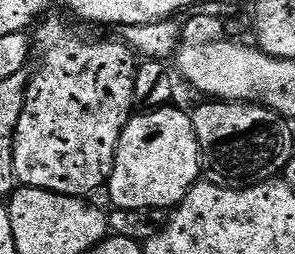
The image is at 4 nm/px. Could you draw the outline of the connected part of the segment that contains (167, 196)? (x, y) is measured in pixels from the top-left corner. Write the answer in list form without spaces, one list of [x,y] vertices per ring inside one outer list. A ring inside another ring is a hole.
[[[165,105],[145,110],[145,115],[133,114],[126,129],[122,129],[122,137],[118,141],[118,149],[114,157],[112,176],[106,184],[106,192],[112,198],[112,207],[121,211],[149,211],[150,209],[175,209],[190,193],[190,189],[201,178],[200,159],[202,152],[200,142],[194,133],[192,116],[186,110],[179,111],[173,105]]]

